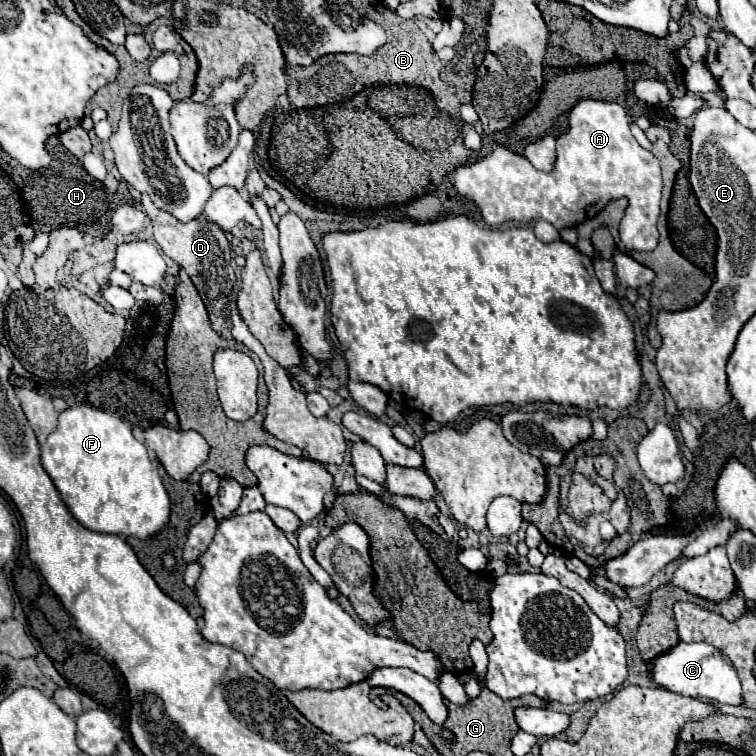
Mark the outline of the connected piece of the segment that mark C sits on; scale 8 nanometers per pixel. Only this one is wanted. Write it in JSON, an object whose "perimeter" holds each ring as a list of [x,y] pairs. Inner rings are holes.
{"perimeter":[[[680,641],[670,653],[664,653],[654,659],[654,669],[652,669],[652,679],[680,695],[688,697],[708,697],[724,705],[744,705],[742,697],[742,685],[736,675],[736,669],[732,667],[732,661],[722,655],[716,647],[708,643],[684,643]]]}

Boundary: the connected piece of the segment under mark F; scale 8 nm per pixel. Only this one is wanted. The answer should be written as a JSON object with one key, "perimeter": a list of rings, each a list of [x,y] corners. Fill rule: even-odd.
{"perimeter":[[[87,402],[62,411],[58,427],[42,445],[42,467],[54,481],[76,521],[92,531],[148,539],[168,523],[170,499],[162,479],[154,469],[146,447],[132,435],[128,422],[115,413],[102,411]]]}

